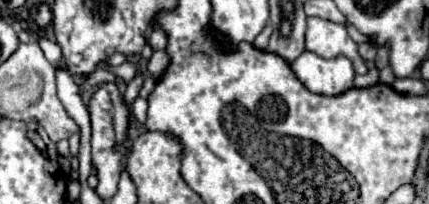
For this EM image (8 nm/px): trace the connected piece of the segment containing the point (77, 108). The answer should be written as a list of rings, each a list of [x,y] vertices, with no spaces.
[[[57,67],[57,95],[61,103],[65,105],[67,113],[73,117],[73,121],[79,125],[79,135],[81,135],[81,147],[79,147],[79,167],[85,167],[85,175],[89,177],[91,173],[91,123],[89,123],[89,111],[85,109],[79,87],[71,79],[71,75],[63,69]]]

